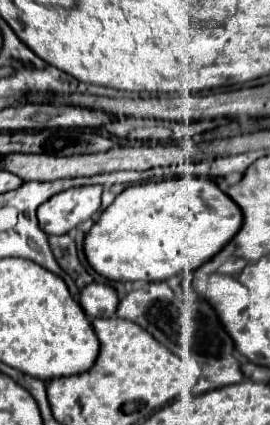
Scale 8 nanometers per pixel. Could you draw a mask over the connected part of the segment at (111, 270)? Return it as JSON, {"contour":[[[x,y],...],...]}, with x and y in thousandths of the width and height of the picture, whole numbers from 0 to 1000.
{"contour":[[[711,412],[459,445],[311,562],[326,619],[415,661],[615,661],[785,609],[881,548],[889,487],[778,421]]]}

